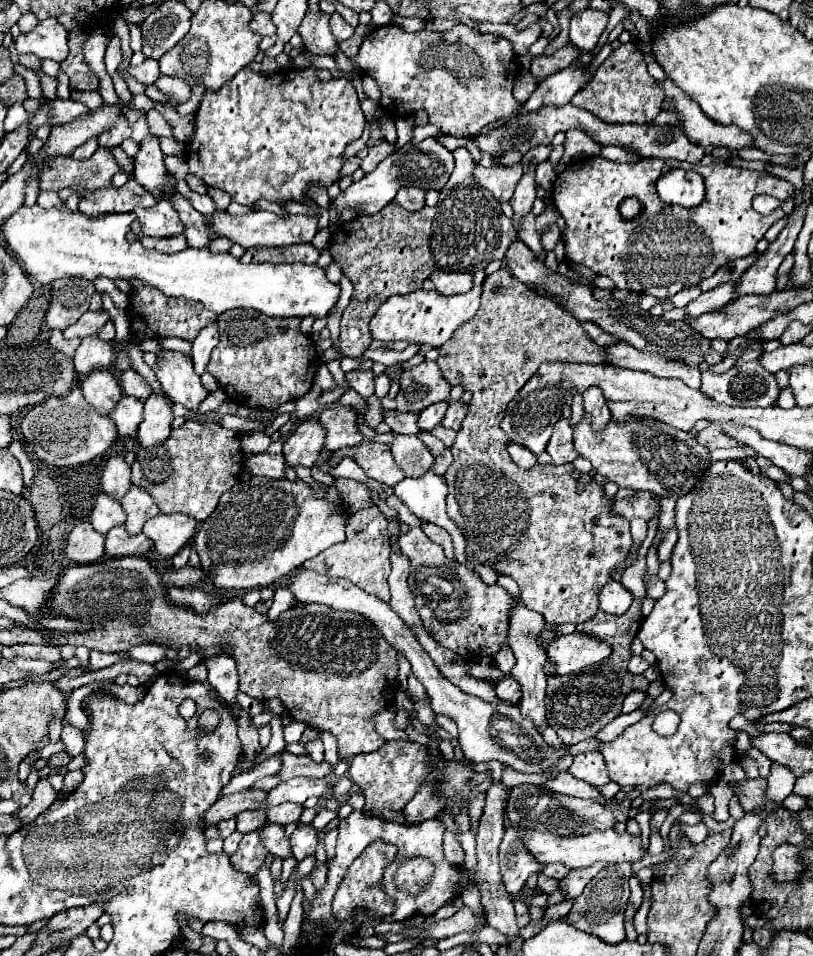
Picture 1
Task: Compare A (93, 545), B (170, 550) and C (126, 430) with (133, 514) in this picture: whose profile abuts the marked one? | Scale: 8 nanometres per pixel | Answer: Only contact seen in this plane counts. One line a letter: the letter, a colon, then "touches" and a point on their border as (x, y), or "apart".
A: apart
B: touches (148, 520)
C: apart

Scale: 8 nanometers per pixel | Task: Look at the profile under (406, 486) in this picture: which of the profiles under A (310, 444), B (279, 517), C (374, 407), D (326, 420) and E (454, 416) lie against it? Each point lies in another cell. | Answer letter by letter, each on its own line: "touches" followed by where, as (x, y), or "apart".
A: apart
B: apart
C: apart
D: apart
E: apart

